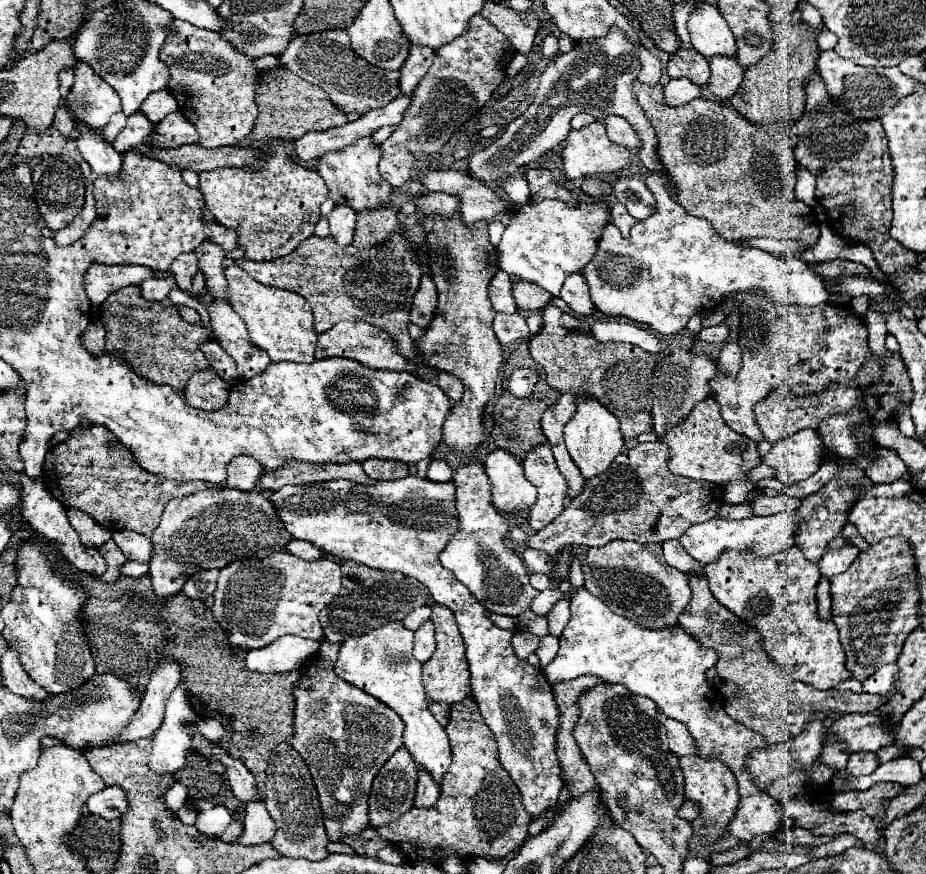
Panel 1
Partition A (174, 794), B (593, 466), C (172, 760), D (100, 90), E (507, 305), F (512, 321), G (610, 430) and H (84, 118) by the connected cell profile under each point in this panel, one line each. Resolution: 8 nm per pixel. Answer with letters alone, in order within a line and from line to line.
A
B G
C
D H
E
F

